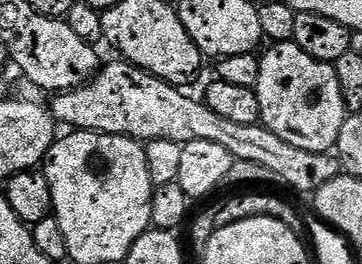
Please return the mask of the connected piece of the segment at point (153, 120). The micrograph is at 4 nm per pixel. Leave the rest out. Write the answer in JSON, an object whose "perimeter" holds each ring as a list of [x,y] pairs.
{"perimeter":[[[118,61],[100,66],[95,75],[72,91],[60,91],[49,103],[49,110],[60,124],[68,123],[68,128],[80,131],[100,131],[106,135],[127,135],[131,139],[165,139],[184,144],[189,141],[217,141],[236,161],[253,161],[253,165],[265,165],[281,184],[288,183],[295,191],[310,196],[327,185],[345,168],[338,154],[309,153],[297,149],[289,141],[281,141],[277,133],[267,127],[255,124],[237,124],[222,119],[217,111],[209,109],[202,98],[190,99],[186,90],[153,77],[126,61]]]}

